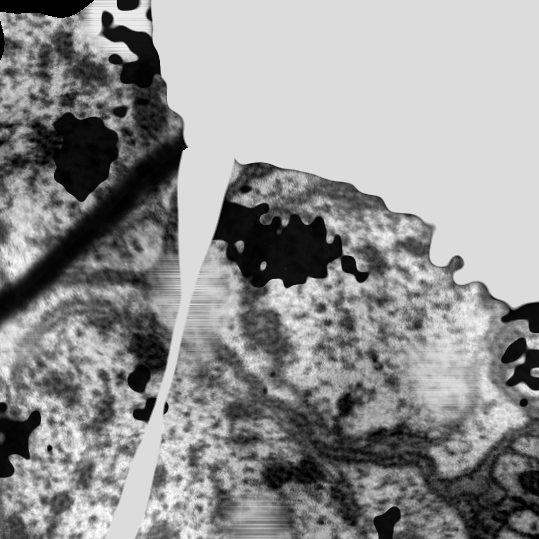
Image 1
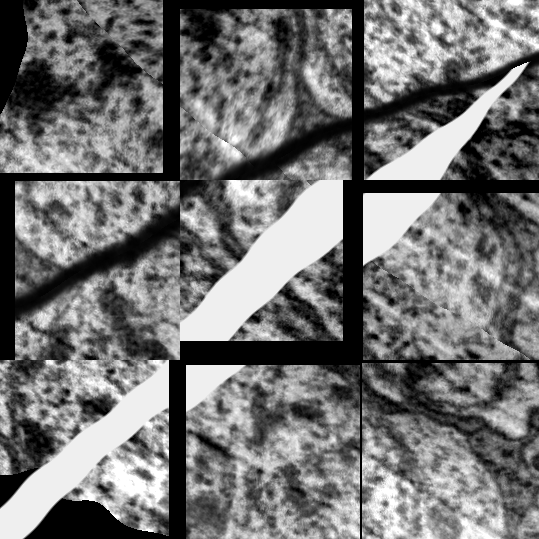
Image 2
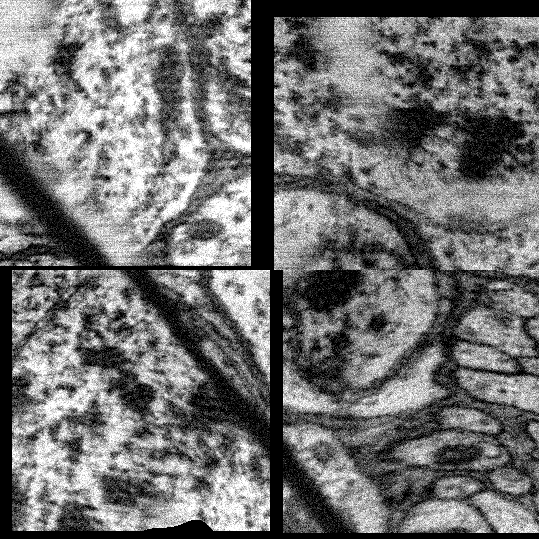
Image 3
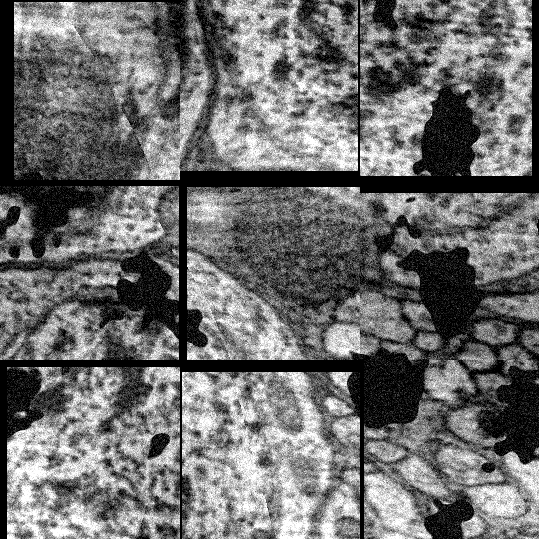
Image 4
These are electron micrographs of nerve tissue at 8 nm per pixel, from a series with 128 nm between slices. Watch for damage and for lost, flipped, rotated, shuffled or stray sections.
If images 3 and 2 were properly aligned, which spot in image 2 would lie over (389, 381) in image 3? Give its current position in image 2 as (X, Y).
(486, 372)

